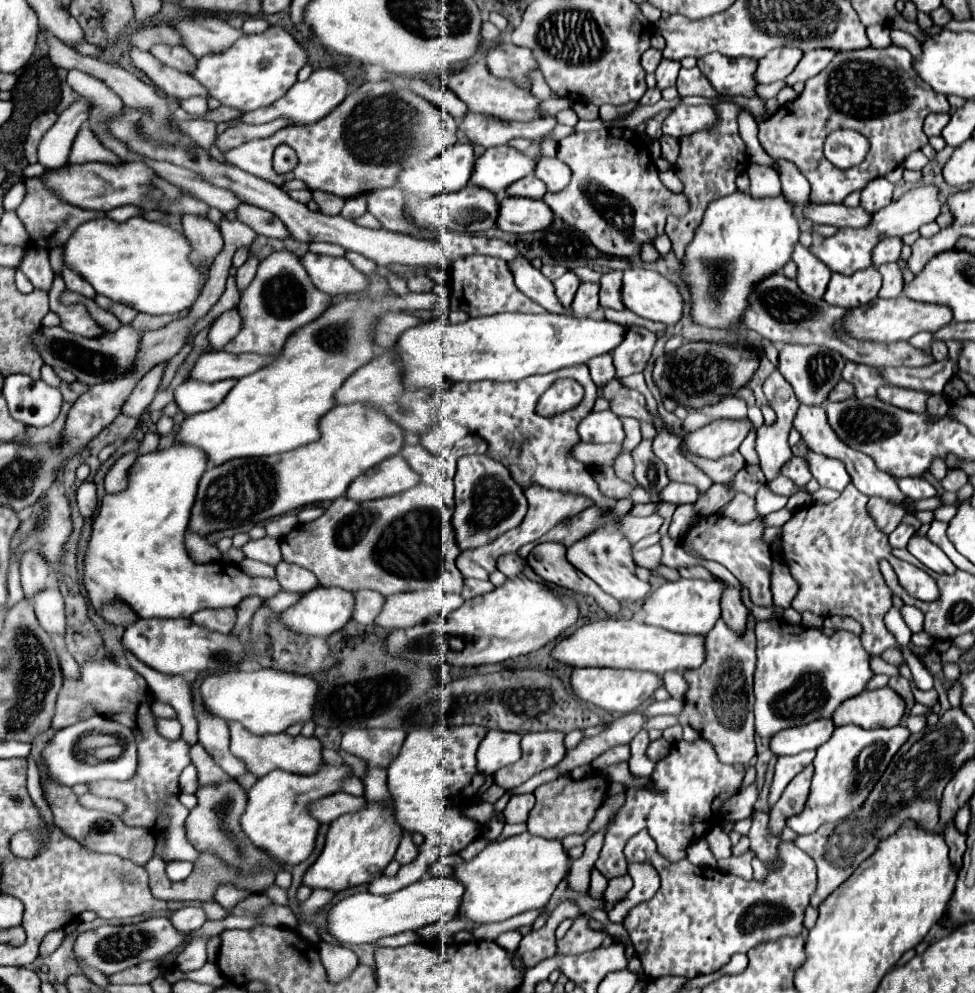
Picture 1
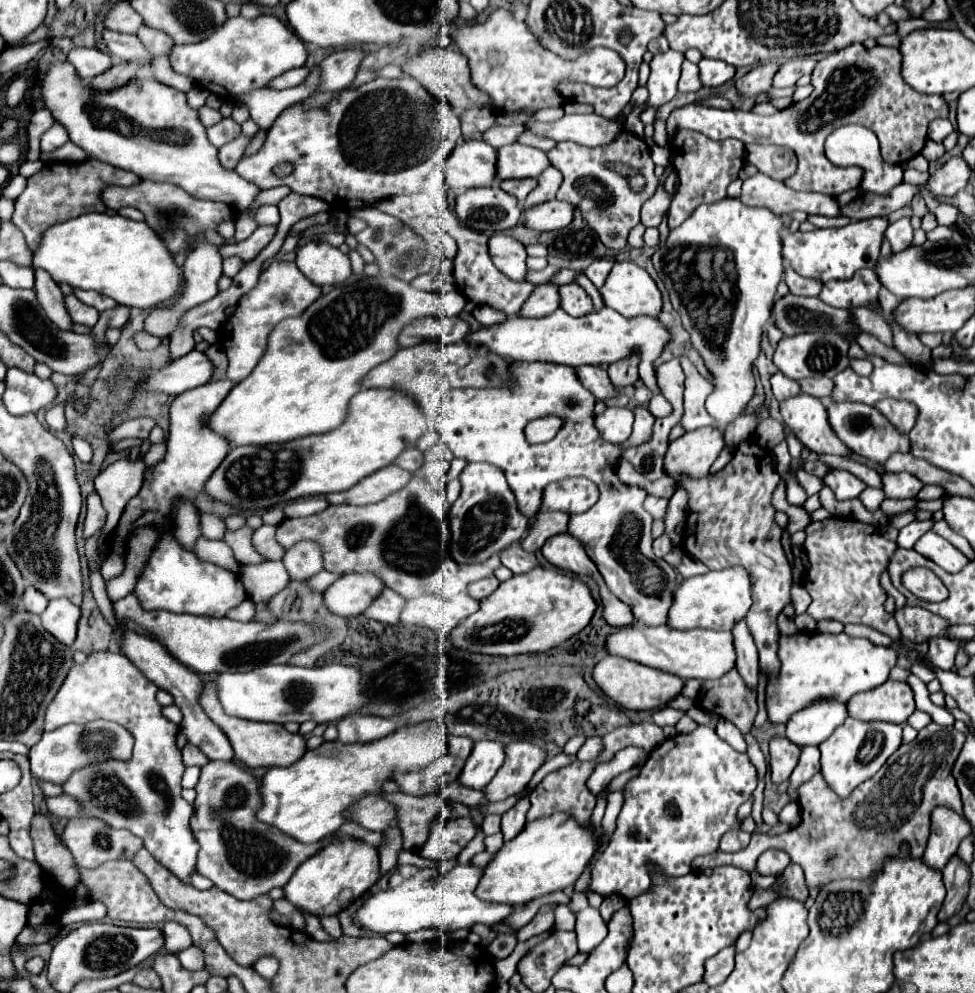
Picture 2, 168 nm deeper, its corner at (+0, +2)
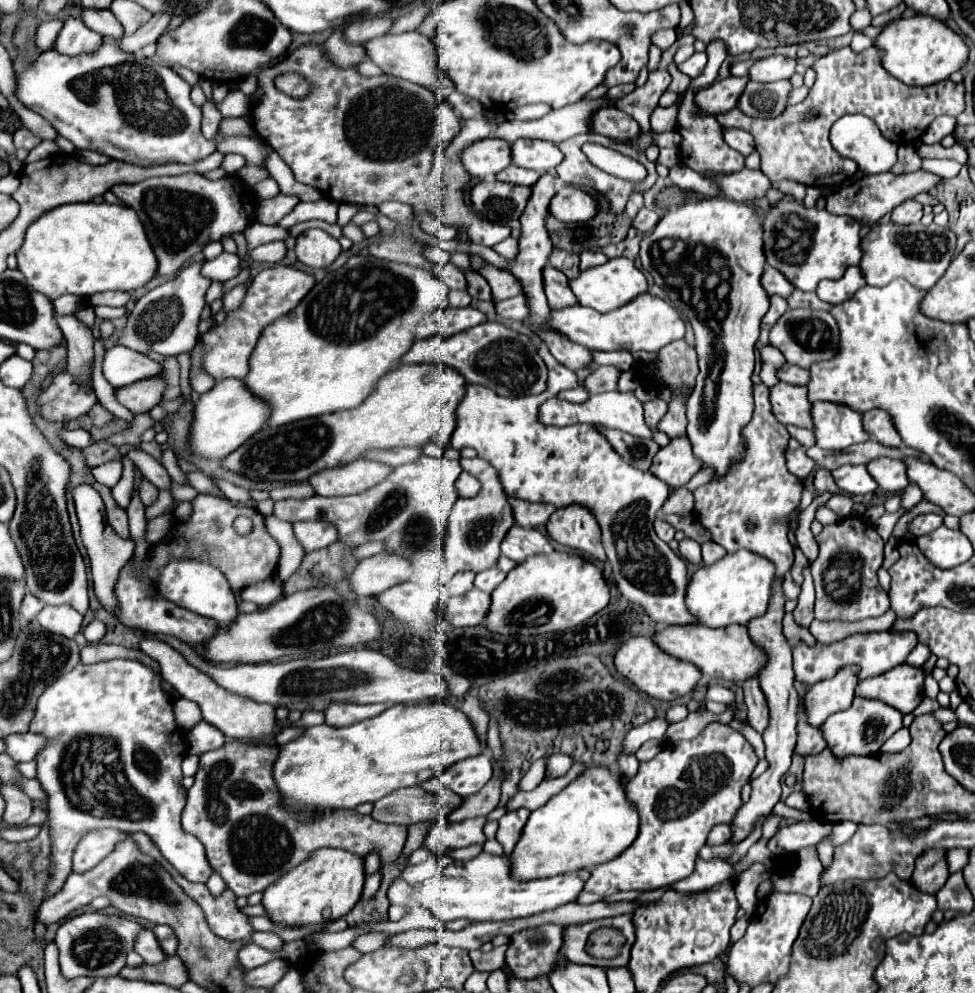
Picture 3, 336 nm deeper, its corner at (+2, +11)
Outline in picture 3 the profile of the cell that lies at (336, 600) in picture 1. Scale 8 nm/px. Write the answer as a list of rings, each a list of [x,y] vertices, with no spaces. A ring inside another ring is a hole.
[[[378,553],[362,559],[350,579],[356,595],[380,595],[382,591],[410,579],[412,563],[396,553]]]

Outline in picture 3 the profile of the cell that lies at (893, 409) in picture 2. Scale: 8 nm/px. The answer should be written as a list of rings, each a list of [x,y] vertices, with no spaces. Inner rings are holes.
[[[882,411],[864,413],[862,423],[864,423],[866,433],[874,441],[878,441],[880,445],[886,445],[886,447],[902,447],[902,439],[898,437],[898,431],[894,429],[894,423],[890,421],[890,417],[886,417],[886,413],[882,413]]]

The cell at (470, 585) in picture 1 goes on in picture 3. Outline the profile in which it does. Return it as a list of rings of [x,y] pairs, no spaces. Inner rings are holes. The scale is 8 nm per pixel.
[[[490,567],[476,575],[474,587],[480,591],[486,591],[486,593],[492,593],[504,579],[506,579],[506,573],[502,573],[498,567]]]

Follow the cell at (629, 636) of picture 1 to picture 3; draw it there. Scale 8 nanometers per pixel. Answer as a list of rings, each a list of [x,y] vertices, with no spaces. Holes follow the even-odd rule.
[[[732,624],[728,627],[706,627],[706,625],[684,625],[684,627],[666,627],[662,631],[656,631],[654,641],[658,641],[660,649],[666,649],[666,653],[690,661],[702,669],[702,673],[708,679],[720,679],[728,683],[744,683],[752,677],[758,677],[758,673],[766,667],[768,657],[764,649],[760,649],[748,635],[747,625]]]

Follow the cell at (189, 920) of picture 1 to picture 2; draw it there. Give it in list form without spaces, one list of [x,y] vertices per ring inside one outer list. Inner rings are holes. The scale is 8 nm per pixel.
[[[166,922],[162,932],[164,932],[164,940],[166,940],[164,948],[168,952],[172,952],[172,954],[180,952],[180,950],[184,950],[184,948],[188,948],[192,944],[192,936],[190,936],[190,932],[188,932],[188,928],[184,924]]]

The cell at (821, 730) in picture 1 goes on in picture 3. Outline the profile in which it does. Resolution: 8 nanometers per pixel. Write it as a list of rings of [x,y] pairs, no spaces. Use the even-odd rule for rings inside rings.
[[[848,665],[842,667],[834,677],[822,679],[810,687],[804,697],[804,707],[806,713],[810,713],[810,721],[814,721],[814,725],[822,725],[832,713],[844,711],[848,705],[852,705],[856,683],[858,667]]]

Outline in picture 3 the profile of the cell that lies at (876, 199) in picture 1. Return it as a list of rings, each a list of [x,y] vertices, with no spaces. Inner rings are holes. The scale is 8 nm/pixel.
[[[844,115],[842,119],[838,119],[830,131],[830,141],[842,157],[854,159],[858,163],[858,169],[864,171],[866,175],[884,173],[896,163],[898,145],[894,141],[886,141],[886,137],[880,133],[878,125],[864,115]]]

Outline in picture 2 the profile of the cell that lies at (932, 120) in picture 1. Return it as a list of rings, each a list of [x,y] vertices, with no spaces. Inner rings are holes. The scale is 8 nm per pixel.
[[[936,118],[928,124],[928,138],[934,142],[942,142],[950,132],[954,130],[954,126],[950,124],[950,120],[946,118]]]

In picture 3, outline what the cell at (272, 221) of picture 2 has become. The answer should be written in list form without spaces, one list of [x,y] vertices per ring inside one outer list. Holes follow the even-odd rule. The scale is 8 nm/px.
[[[266,177],[264,181],[260,181],[258,185],[254,185],[254,189],[262,199],[268,199],[268,197],[274,197],[274,195],[280,193],[280,187],[272,177]]]

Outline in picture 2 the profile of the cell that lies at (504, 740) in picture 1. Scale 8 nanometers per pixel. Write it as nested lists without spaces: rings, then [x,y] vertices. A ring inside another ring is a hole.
[[[498,740],[476,742],[468,758],[468,764],[464,764],[464,770],[458,782],[470,788],[478,788],[478,790],[486,788],[486,784],[494,778],[498,768],[504,764],[504,758],[506,758],[504,746],[506,744]]]

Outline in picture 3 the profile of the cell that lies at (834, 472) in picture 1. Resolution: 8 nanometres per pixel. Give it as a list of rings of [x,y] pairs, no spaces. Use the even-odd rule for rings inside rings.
[[[844,465],[832,471],[836,485],[852,495],[866,495],[878,489],[878,483],[870,477],[864,465]]]

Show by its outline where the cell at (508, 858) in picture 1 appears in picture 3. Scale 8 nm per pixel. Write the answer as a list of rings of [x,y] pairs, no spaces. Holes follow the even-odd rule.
[[[608,767],[586,769],[568,787],[552,795],[546,805],[530,813],[530,819],[522,831],[522,837],[514,847],[514,853],[510,855],[510,861],[514,865],[512,873],[520,881],[530,881],[530,879],[574,873],[580,869],[592,869],[604,861],[618,857],[624,849],[628,849],[634,843],[634,839],[638,837],[638,825],[640,825],[638,821],[640,821],[638,811],[626,797],[624,779],[620,771],[612,771]]]

